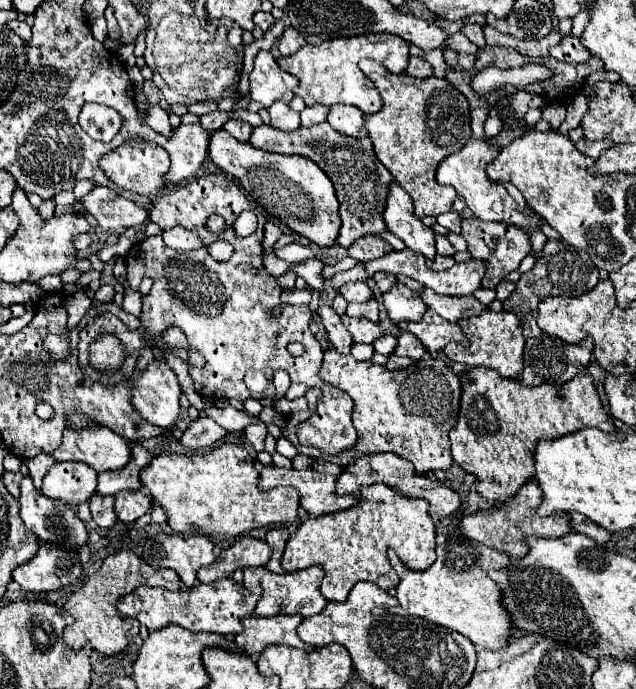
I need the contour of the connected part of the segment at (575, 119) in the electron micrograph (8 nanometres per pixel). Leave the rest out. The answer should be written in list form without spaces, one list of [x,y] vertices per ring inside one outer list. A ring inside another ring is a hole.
[[[578,93],[570,103],[568,103],[568,115],[566,115],[566,119],[564,119],[564,123],[558,127],[558,133],[562,133],[562,135],[568,135],[568,131],[570,129],[574,129],[574,127],[578,127],[580,125],[580,121],[582,121],[582,117],[586,115],[586,111],[588,111],[588,97],[583,93]]]

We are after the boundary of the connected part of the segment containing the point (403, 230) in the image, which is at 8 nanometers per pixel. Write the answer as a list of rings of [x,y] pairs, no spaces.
[[[396,183],[388,185],[388,197],[382,217],[388,231],[402,239],[408,249],[422,253],[426,259],[434,259],[434,231],[428,225],[424,225],[418,217],[414,217],[410,195]]]

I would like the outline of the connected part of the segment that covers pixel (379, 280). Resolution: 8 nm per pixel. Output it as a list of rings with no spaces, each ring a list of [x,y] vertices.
[[[374,273],[372,279],[376,281],[376,285],[378,285],[378,289],[380,289],[382,293],[386,293],[386,291],[396,283],[396,277],[390,275],[390,273]]]

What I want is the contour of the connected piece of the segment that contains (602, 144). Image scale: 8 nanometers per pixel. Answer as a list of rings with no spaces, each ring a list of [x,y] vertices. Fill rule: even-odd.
[[[582,137],[582,139],[576,143],[576,149],[582,151],[582,153],[586,153],[586,155],[592,157],[592,159],[598,159],[598,157],[602,155],[602,151],[606,151],[606,149],[610,149],[610,147],[612,147],[610,141],[590,141],[590,139],[586,139],[586,137]]]

